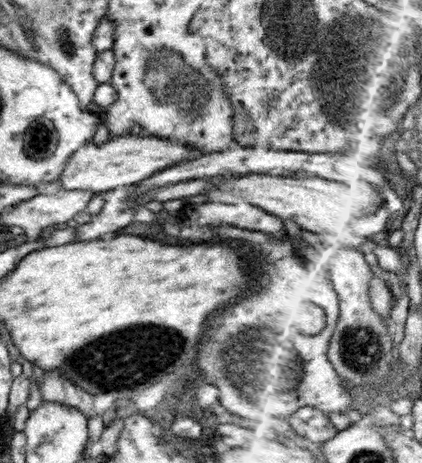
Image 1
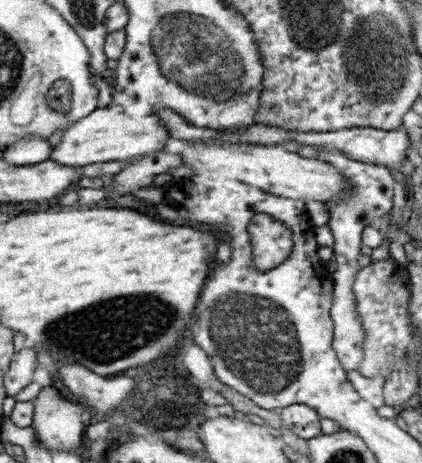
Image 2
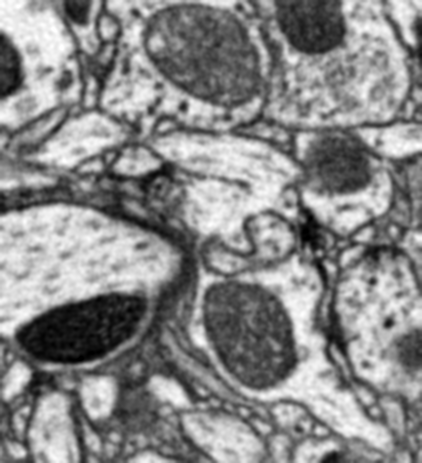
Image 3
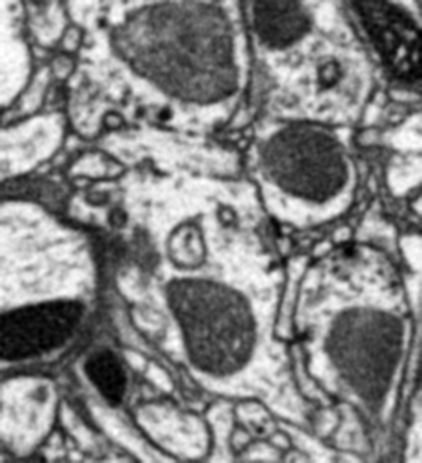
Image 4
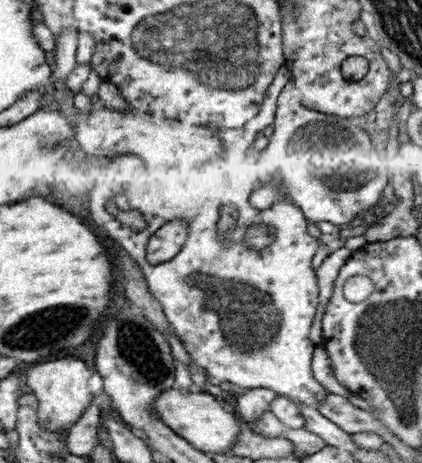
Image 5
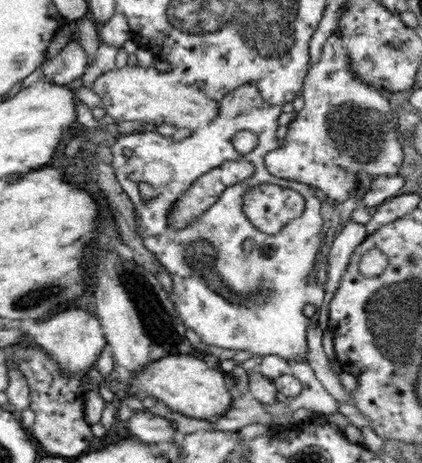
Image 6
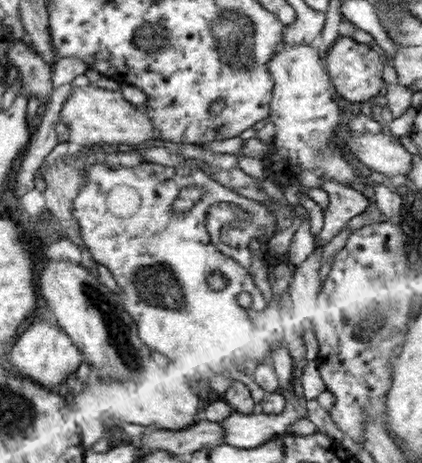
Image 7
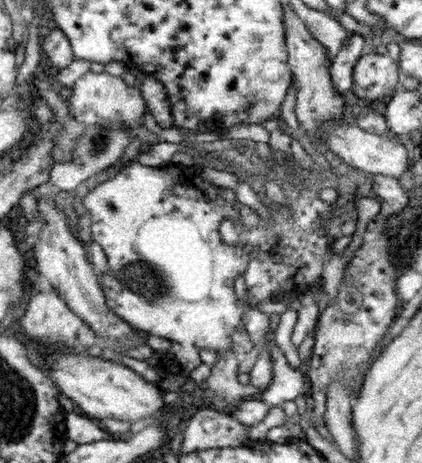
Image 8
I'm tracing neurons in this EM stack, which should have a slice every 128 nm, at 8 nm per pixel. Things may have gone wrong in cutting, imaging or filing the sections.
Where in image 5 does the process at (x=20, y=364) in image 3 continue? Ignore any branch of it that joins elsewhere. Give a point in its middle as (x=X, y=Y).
(x=5, y=400)

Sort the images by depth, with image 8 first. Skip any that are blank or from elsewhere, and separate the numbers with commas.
8, 7, 6, 5, 4, 3, 2, 1

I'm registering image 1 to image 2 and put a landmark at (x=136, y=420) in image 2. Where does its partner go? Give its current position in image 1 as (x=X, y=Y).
(x=135, y=447)

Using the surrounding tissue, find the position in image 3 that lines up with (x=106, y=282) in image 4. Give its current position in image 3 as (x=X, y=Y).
(x=137, y=281)

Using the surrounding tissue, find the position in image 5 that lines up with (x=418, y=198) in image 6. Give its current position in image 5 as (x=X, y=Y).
(x=400, y=215)

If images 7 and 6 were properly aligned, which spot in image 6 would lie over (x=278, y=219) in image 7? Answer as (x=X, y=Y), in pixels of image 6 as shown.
(x=309, y=195)

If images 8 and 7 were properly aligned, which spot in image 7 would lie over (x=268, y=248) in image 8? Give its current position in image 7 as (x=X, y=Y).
(x=257, y=243)

